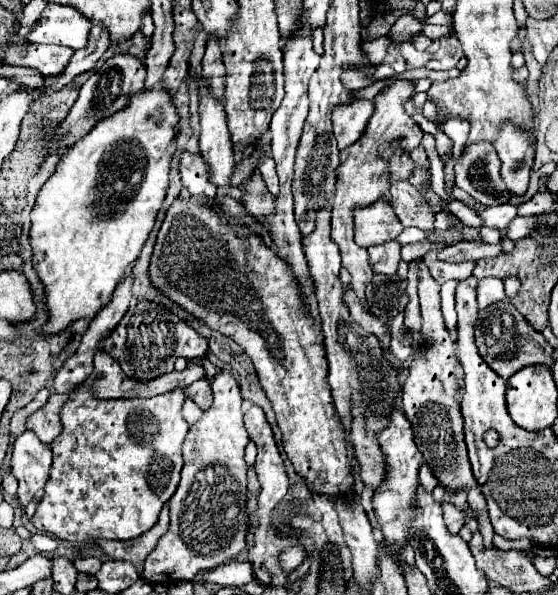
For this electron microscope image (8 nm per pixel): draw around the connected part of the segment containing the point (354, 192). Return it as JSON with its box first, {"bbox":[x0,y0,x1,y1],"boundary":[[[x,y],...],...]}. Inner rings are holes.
{"bbox":[330,80,424,308],"boundary":[[[394,80],[390,86],[386,86],[382,92],[378,92],[374,96],[376,110],[368,120],[366,132],[350,148],[340,150],[342,168],[338,168],[338,194],[334,194],[334,200],[332,200],[334,210],[332,210],[332,234],[330,234],[330,238],[334,244],[338,244],[340,254],[342,254],[342,266],[352,276],[348,288],[354,290],[354,294],[364,304],[364,308],[366,308],[364,290],[370,284],[374,272],[370,268],[366,248],[358,246],[354,240],[352,214],[356,208],[364,208],[364,206],[380,200],[384,196],[384,192],[390,188],[390,170],[388,170],[390,164],[388,164],[388,160],[384,160],[378,154],[378,148],[382,144],[392,144],[392,146],[398,146],[402,152],[412,152],[414,148],[420,146],[424,132],[404,110],[404,104],[406,104],[406,100],[412,98],[412,94],[414,94],[414,82],[412,80]]]}

